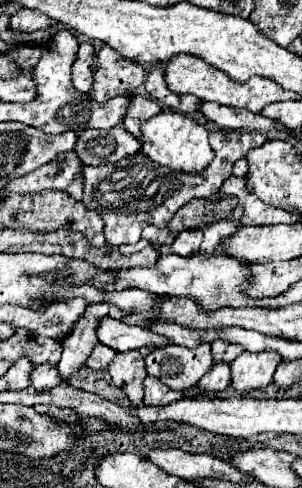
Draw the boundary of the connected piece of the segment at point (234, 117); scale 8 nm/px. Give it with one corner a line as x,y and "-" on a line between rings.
202,102
200,108
202,116
206,120
216,122
218,126
222,126
228,130
250,130
250,132
270,132
274,130
274,120
262,116
262,114
254,114
250,110
238,110
238,108
230,108
230,106
220,106
214,102

